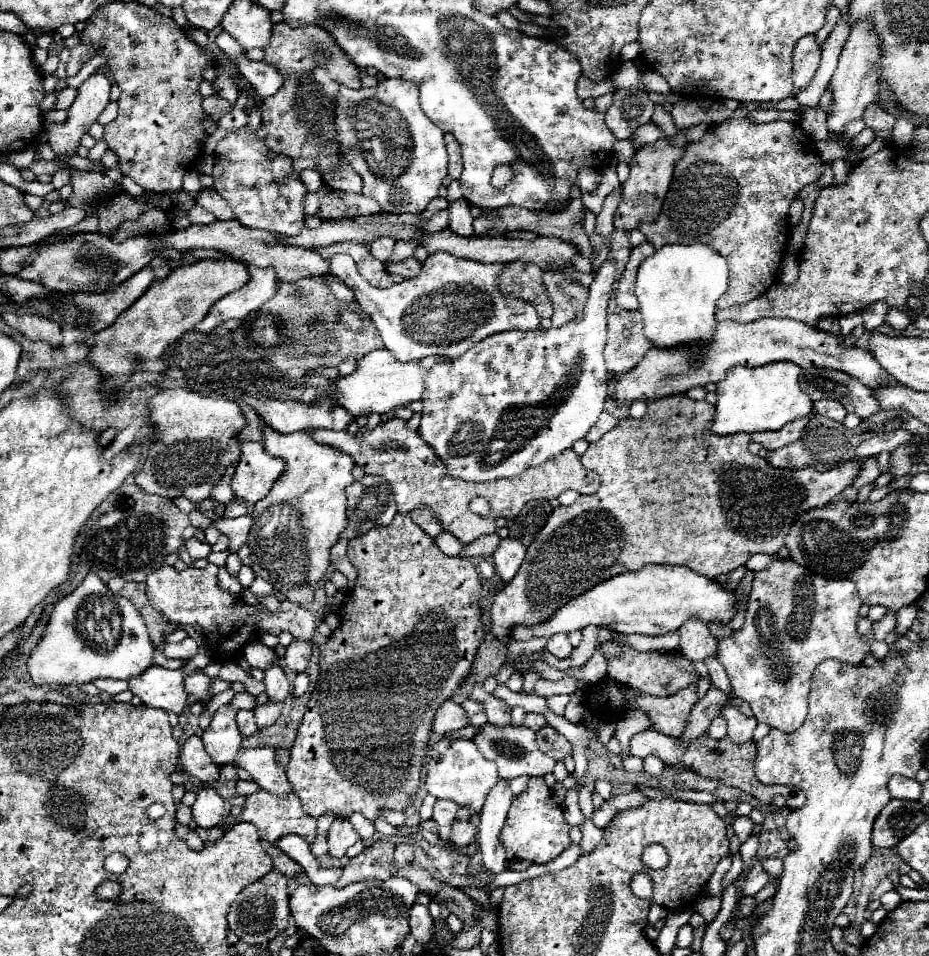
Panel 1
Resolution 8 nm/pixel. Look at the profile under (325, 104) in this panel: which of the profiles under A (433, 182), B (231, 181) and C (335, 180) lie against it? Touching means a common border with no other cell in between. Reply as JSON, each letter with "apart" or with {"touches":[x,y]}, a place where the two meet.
{"A":{"touches":[335,116]},"B":{"touches":[282,155]},"C":{"touches":[334,171]}}

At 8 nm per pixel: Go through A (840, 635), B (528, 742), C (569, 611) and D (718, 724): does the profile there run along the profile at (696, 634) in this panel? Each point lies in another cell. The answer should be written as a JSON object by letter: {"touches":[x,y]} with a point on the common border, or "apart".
{"A":{"touches":[717,648]},"B":"apart","C":{"touches":[691,620]},"D":"apart"}

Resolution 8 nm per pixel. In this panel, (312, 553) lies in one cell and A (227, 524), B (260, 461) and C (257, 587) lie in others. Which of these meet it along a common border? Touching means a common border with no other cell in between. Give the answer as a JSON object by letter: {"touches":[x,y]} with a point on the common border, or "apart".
{"A":{"touches":[250,528]},"B":{"touches":[279,477]},"C":{"touches":[267,581]}}

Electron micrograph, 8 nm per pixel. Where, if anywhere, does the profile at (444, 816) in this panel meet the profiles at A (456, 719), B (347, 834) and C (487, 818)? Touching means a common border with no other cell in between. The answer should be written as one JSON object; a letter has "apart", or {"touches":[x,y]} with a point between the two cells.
{"A":"apart","B":"apart","C":"apart"}

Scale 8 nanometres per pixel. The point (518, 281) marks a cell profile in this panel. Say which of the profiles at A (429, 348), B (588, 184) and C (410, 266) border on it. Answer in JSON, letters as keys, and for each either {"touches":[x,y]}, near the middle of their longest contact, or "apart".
{"A":{"touches":[515,295]},"B":"apart","C":"apart"}

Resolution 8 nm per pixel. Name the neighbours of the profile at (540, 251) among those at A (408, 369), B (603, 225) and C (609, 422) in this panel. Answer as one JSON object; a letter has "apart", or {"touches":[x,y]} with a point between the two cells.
{"A":"apart","B":"apart","C":"apart"}

